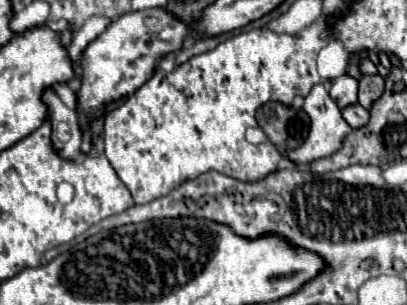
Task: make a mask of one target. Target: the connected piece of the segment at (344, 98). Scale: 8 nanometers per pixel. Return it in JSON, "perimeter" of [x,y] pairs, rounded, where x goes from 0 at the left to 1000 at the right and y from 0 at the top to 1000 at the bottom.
{"perimeter":[[[843,243],[818,262],[808,308],[828,334],[833,354],[848,354],[848,348],[877,334],[877,282],[882,282],[882,269],[872,256],[862,256],[857,243]]]}

